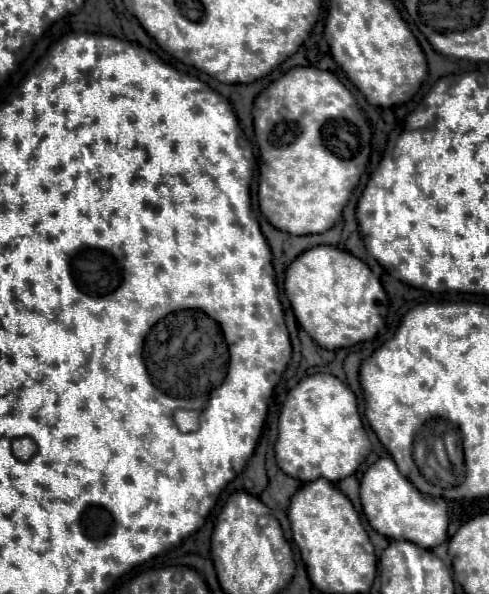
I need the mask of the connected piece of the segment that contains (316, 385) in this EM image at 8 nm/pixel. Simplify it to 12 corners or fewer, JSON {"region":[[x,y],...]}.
{"region":[[307,376],[275,458],[299,482],[355,474],[371,442],[337,376]]}

